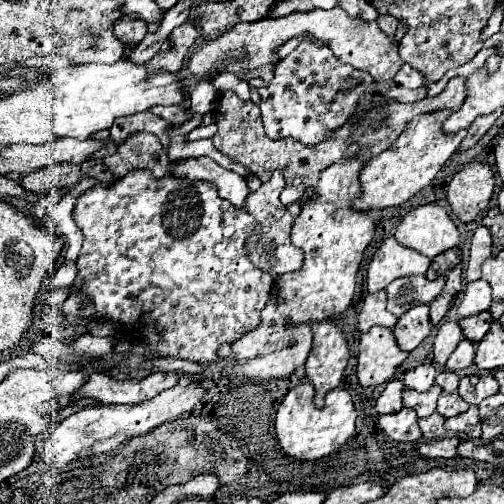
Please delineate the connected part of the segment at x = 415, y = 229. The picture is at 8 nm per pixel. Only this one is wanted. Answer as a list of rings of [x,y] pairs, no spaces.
[[[429,203],[413,209],[401,219],[395,239],[433,259],[459,245],[459,231],[443,207]]]

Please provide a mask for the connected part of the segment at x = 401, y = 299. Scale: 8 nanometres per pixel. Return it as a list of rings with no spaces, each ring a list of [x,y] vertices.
[[[419,275],[419,277],[401,277],[395,279],[385,291],[387,291],[387,309],[401,317],[403,313],[407,313],[413,305],[425,303],[429,305],[445,287],[445,277],[437,277],[435,281],[429,281],[427,277]]]

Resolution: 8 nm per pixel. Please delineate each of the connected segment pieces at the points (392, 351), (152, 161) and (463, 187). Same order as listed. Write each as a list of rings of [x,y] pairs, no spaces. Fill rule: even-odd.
[[[373,327],[361,335],[357,377],[361,387],[379,387],[393,379],[397,367],[409,357],[401,351],[393,331],[387,327]]]
[[[135,133],[125,143],[121,143],[115,153],[105,157],[105,165],[113,175],[119,175],[119,177],[123,177],[131,169],[149,169],[153,173],[153,177],[163,177],[163,175],[167,175],[169,159],[167,159],[167,153],[163,149],[163,145],[159,143],[159,139],[155,135],[151,135],[151,133]]]
[[[469,163],[447,185],[447,199],[463,223],[471,223],[489,207],[495,189],[495,173],[489,165]]]

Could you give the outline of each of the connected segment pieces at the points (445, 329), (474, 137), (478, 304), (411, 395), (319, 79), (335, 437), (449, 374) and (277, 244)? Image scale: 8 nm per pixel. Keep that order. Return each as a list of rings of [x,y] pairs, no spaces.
[[[455,321],[443,323],[443,325],[439,327],[439,333],[437,333],[435,345],[433,345],[435,363],[439,363],[441,367],[445,367],[449,355],[453,353],[453,349],[459,345],[461,339],[463,339],[463,331],[461,331],[459,323],[455,323]]]
[[[497,109],[497,111],[493,111],[491,115],[483,115],[483,117],[479,117],[479,119],[475,119],[473,121],[473,125],[469,127],[469,135],[463,139],[463,143],[461,143],[461,147],[459,147],[459,151],[467,151],[467,149],[471,149],[475,143],[479,143],[481,141],[481,137],[495,125],[495,121],[497,121],[497,117],[501,115],[501,109]]]
[[[483,279],[471,281],[471,283],[467,283],[463,301],[457,307],[457,315],[459,317],[471,317],[471,315],[477,315],[481,311],[489,311],[491,301],[493,301],[491,287]]]
[[[433,385],[427,393],[405,389],[403,403],[405,403],[405,407],[413,409],[417,413],[417,417],[429,417],[431,413],[435,413],[435,405],[437,405],[437,399],[441,393],[443,391],[437,385]]]
[[[303,39],[291,55],[277,63],[269,87],[259,89],[265,133],[271,139],[291,137],[307,147],[315,147],[331,139],[333,133],[355,115],[357,101],[371,83],[373,77],[369,73],[337,61],[331,49],[315,47],[309,39]]]
[[[301,383],[291,389],[279,405],[275,417],[275,431],[279,445],[287,455],[301,461],[315,461],[337,451],[355,433],[355,419],[357,411],[353,407],[351,395],[345,389],[337,387],[329,391],[325,397],[325,407],[317,409],[313,405],[313,385]]]
[[[443,369],[443,371],[439,371],[435,383],[437,383],[445,393],[455,393],[457,387],[459,387],[459,375],[453,373],[453,371]]]
[[[275,171],[273,177],[263,183],[255,193],[249,195],[249,199],[245,201],[245,211],[251,213],[259,225],[261,225],[261,233],[255,233],[249,237],[249,257],[253,259],[255,265],[259,265],[261,269],[267,269],[271,275],[281,275],[281,273],[289,273],[289,271],[297,271],[301,269],[303,263],[303,253],[301,249],[293,247],[289,235],[291,235],[291,227],[295,217],[287,211],[287,207],[279,201],[279,195],[285,187],[285,179],[281,171]]]

